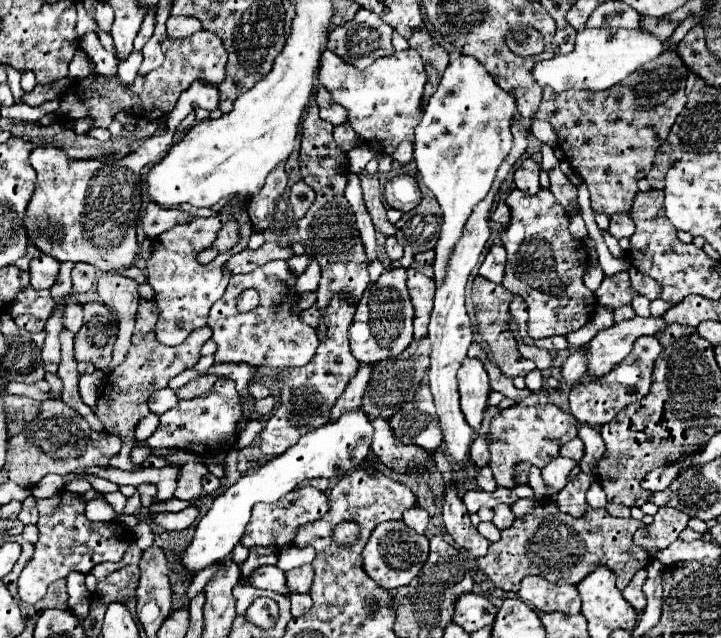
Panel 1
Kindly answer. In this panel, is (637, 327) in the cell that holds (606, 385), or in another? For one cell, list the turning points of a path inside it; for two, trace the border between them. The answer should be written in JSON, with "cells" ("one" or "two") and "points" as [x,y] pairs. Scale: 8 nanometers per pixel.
{"cells":"two","points":[[587,378],[599,379],[601,376],[606,376],[632,352],[633,344],[639,336],[655,335]]}

